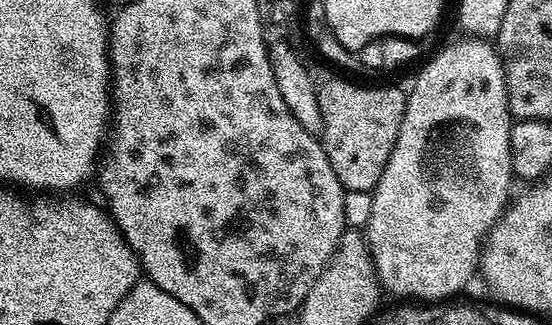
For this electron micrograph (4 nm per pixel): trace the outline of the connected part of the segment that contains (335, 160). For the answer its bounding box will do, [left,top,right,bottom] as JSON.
[316,78,405,191]

